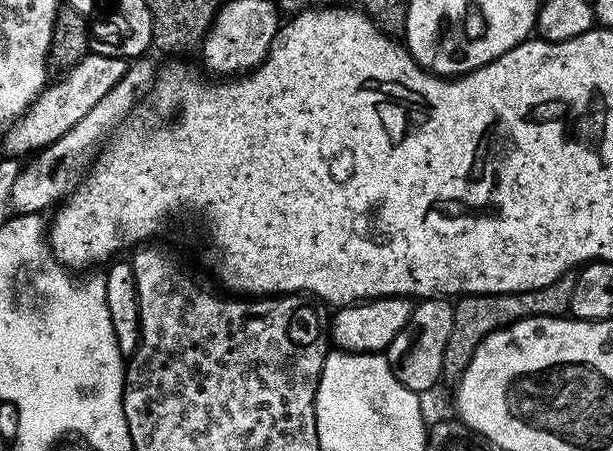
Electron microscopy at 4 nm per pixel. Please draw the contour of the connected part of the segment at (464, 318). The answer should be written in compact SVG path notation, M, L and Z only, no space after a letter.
M570 271L559 276L550 286L542 286L525 292L499 292L491 296L485 292L465 294L452 304L452 321L450 322L450 338L446 338L446 354L442 358L443 379L449 382L459 380L466 366L472 360L476 345L492 332L499 332L510 324L525 320L531 316L559 316L568 312L570 297L574 294L576 272Z

